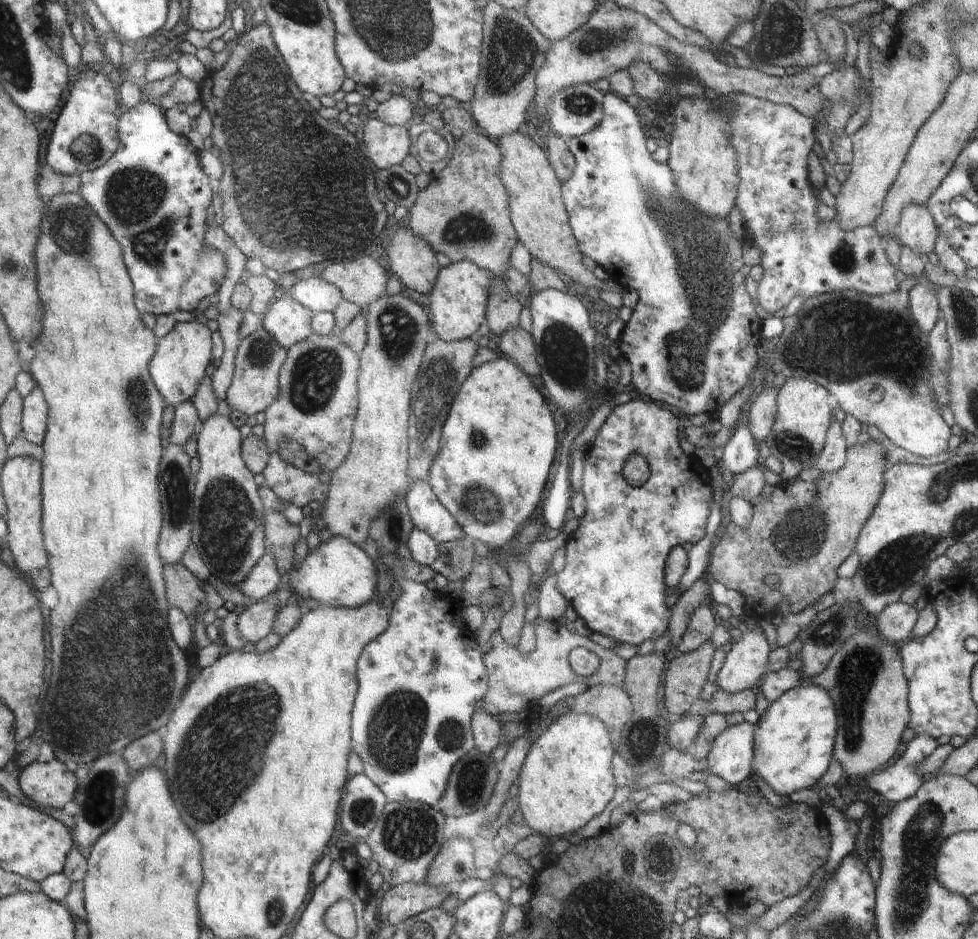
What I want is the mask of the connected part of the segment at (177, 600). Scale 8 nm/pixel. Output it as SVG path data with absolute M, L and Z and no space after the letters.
M184 563L166 564L165 578L171 606L178 607L194 619L200 604L206 602L206 590L201 580Z

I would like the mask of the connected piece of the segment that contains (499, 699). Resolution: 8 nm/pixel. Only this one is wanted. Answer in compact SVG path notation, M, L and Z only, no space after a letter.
M538 618L535 621L536 647L530 656L522 656L518 647L508 645L498 630L491 635L488 643L485 662L490 674L488 692L484 697L483 710L474 714L474 726L476 726L476 748L484 754L491 754L501 738L501 723L496 719L497 715L504 712L517 713L539 704L540 699L549 692L572 684L578 679L570 663L571 650L575 647L586 647L604 662L612 654L612 650L606 650L591 639L572 634L570 630L558 621L547 621Z

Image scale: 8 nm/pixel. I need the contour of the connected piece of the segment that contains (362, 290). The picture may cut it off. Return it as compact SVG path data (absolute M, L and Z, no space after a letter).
M370 255L342 262L331 261L320 278L334 285L344 300L364 307L374 302L386 290L387 272L383 263Z

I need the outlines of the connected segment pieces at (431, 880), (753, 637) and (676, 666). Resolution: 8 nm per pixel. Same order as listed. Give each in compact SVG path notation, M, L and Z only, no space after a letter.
M452 840L440 850L440 858L432 861L424 884L448 887L466 879L474 879L472 846L466 840Z
M743 617L748 630L740 640L733 640L727 648L727 656L716 676L716 686L729 695L739 693L744 688L753 688L754 684L765 676L768 670L770 648L760 631L756 632L756 620Z
M712 643L703 644L698 650L682 653L670 660L670 667L663 680L665 709L668 714L684 714L693 708L692 702L700 698L702 686L710 672Z

